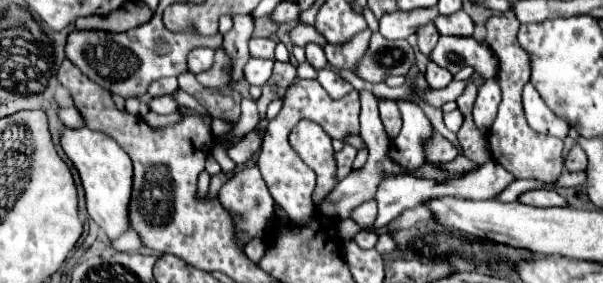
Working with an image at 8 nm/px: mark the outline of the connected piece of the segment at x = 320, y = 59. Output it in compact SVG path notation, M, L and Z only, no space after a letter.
M308 43L304 49L306 49L306 59L314 69L322 69L326 65L326 57L324 57L324 51L320 45Z

